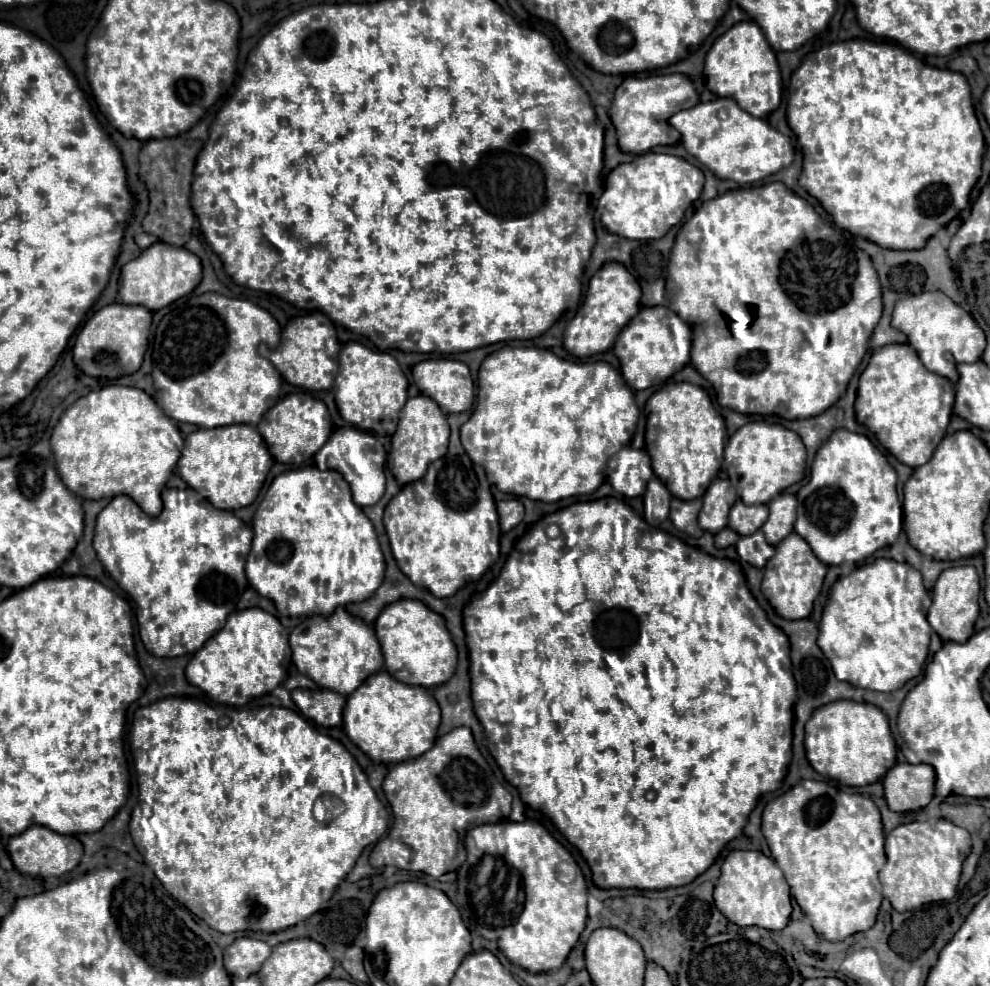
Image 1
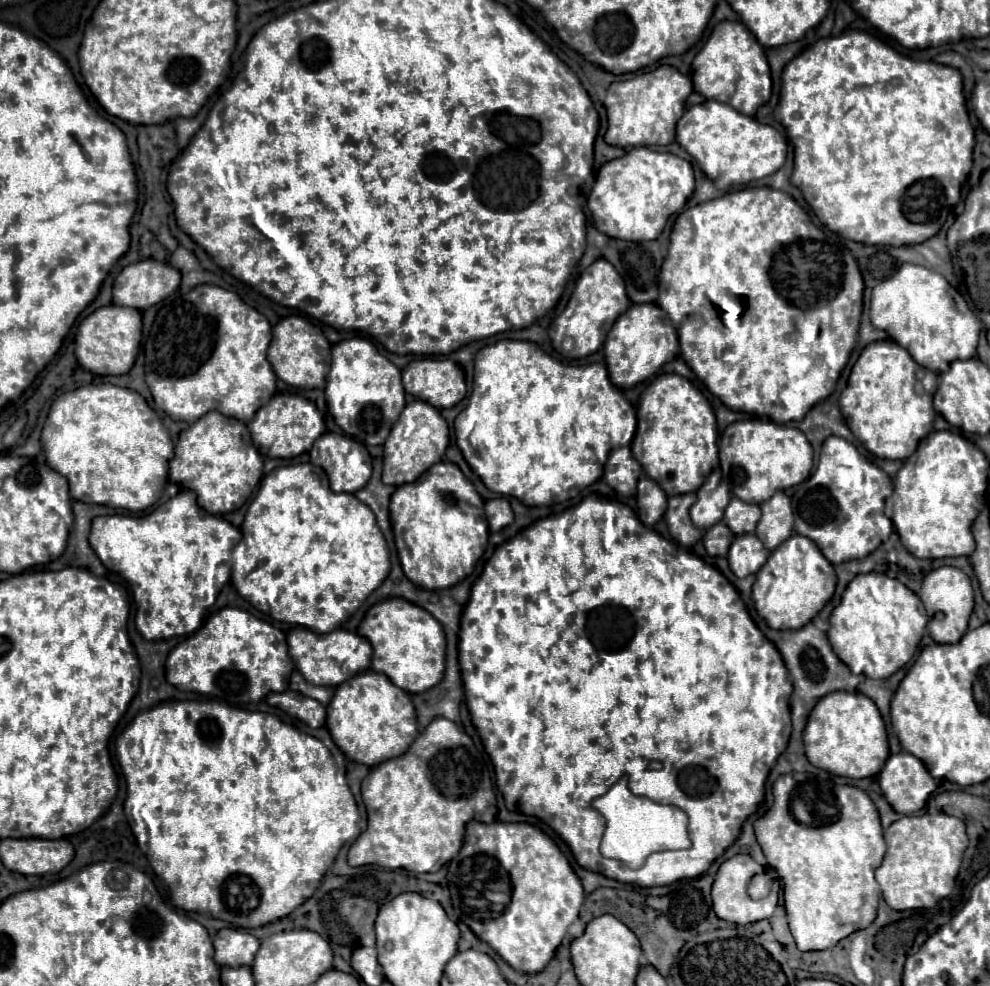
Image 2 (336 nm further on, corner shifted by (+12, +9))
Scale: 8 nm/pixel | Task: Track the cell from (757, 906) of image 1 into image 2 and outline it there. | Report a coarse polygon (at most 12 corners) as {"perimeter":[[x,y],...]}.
{"perimeter":[[747,854],[725,860],[711,898],[721,920],[751,924],[771,918],[779,882],[763,900],[747,886],[765,872]]}

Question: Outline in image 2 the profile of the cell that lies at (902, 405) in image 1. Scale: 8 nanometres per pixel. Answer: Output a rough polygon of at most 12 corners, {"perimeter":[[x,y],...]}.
{"perimeter":[[897,342],[861,352],[839,404],[871,454],[933,426],[935,372]]}

